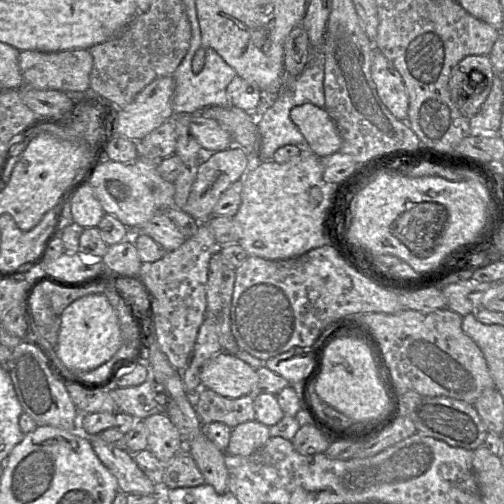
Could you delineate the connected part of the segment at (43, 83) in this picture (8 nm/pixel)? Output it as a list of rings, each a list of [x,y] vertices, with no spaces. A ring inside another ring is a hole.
[[[72,49],[44,53],[39,51],[20,51],[19,68],[25,88],[36,90],[58,90],[65,93],[79,93],[90,89],[90,74],[93,57],[88,49]]]

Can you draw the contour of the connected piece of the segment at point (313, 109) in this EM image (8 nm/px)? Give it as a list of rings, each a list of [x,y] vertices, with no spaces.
[[[306,103],[294,107],[290,118],[302,133],[305,147],[318,157],[325,157],[340,150],[340,132],[324,108]]]

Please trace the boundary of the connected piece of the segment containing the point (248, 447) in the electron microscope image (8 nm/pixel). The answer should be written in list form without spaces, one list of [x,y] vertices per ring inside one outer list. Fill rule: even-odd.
[[[257,420],[244,422],[232,428],[225,453],[249,456],[262,448],[270,438],[268,426]]]

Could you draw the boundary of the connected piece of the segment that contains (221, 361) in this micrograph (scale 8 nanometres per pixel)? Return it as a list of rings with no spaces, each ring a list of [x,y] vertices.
[[[221,351],[205,362],[200,379],[202,388],[227,398],[239,398],[256,393],[258,375],[246,362]]]

